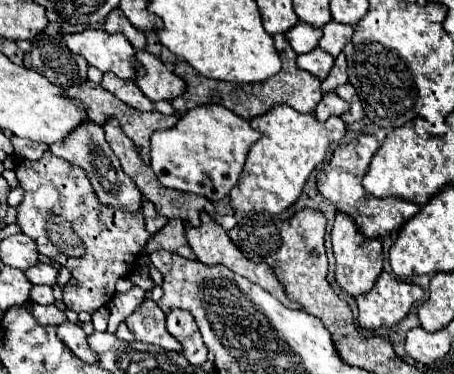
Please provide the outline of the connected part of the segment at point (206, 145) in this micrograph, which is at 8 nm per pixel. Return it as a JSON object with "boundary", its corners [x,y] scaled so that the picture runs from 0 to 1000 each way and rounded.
{"boundary":[[[482,278],[434,283],[407,299],[390,337],[346,348],[333,364],[333,449],[359,497],[443,519],[460,535],[487,535],[522,492],[544,406],[566,369],[570,353],[509,294]]]}

